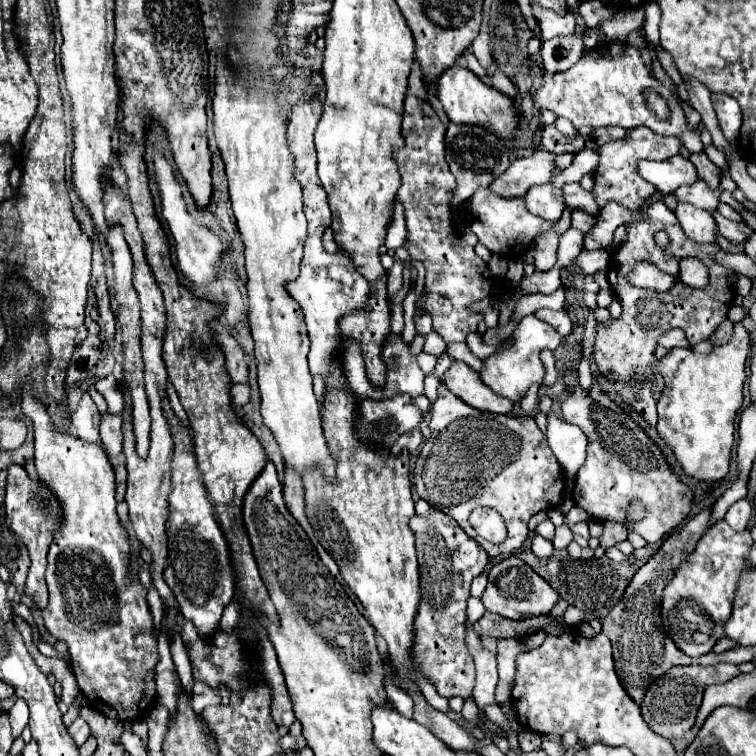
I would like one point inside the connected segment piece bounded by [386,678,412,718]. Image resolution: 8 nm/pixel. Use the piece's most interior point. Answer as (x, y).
(400, 700)

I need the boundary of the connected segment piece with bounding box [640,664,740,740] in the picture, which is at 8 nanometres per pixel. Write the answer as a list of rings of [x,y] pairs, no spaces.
[[[716,664],[716,666],[674,666],[670,668],[666,674],[662,674],[660,678],[656,678],[640,704],[642,710],[642,718],[644,722],[660,736],[674,740],[674,738],[682,738],[696,720],[700,702],[702,702],[702,692],[706,686],[710,684],[720,684],[720,682],[728,682],[730,678],[738,676],[738,668],[734,664]]]

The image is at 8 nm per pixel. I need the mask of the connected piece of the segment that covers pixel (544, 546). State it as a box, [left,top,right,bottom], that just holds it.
[530,534,554,558]

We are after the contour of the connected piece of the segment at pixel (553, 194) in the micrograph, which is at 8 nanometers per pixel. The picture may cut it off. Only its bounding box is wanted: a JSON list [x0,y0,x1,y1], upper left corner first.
[524,184,566,222]

